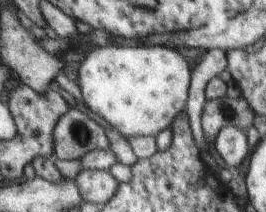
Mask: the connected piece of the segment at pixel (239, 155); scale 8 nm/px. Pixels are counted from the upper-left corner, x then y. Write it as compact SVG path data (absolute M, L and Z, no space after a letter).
M234 125L220 129L214 137L215 149L229 169L235 170L249 153L246 133Z

